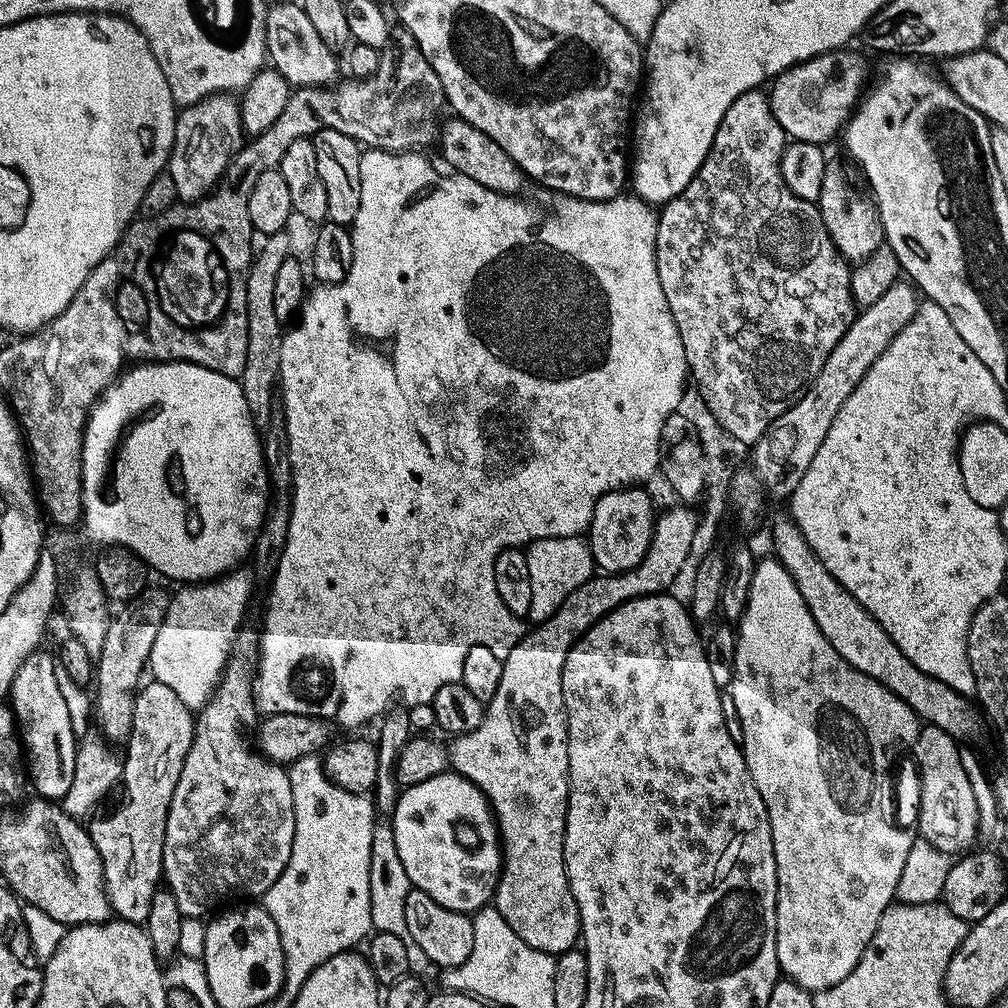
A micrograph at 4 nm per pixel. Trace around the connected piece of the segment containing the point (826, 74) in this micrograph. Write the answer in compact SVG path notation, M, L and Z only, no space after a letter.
M841 50L839 52L827 52L821 56L816 56L812 60L807 60L801 64L795 64L793 68L788 68L771 81L770 89L767 93L768 105L778 120L778 126L782 126L785 137L801 144L827 145L827 140L832 140L841 135L845 124L852 118L856 111L857 104L862 99L865 91L864 84L864 60L853 50Z

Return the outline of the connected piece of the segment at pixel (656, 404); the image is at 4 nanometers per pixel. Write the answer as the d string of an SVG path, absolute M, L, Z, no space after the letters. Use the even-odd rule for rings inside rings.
M369 148L369 149L367 149L367 150L364 150L364 151L361 151L361 153L360 153L360 181L361 181L361 182L362 182L362 190L361 190L361 191L360 191L360 205L359 205L359 206L358 206L358 214L357 214L357 215L356 215L356 219L355 219L355 220L354 220L354 222L353 222L353 223L352 223L352 224L351 224L351 225L350 225L350 231L351 231L351 233L352 233L352 241L353 241L353 242L354 242L354 262L353 262L353 263L352 263L352 265L351 265L351 266L350 266L350 274L346 274L346 278L345 278L345 279L344 279L344 280L343 280L343 282L342 282L342 283L341 283L341 284L320 284L320 285L319 285L319 286L316 286L316 289L314 289L314 290L313 290L313 292L312 292L312 289L311 289L311 291L309 291L309 292L308 292L308 293L307 293L307 296L306 296L306 299L305 299L305 301L304 301L304 303L303 303L303 305L302 305L302 311L301 311L301 312L300 312L300 313L299 313L299 316L298 316L298 321L299 321L299 320L300 320L300 325L298 325L298 326L297 326L297 328L292 328L292 329L290 329L290 330L289 330L289 329L287 329L287 331L285 331L285 332L284 332L284 341L283 341L283 342L282 342L282 358L281 358L281 359L280 359L280 379L279 379L279 381L278 381L278 386L279 386L279 389L280 389L280 392L281 392L281 395L282 395L282 400L283 400L283 396L284 396L284 405L282 405L282 411L283 411L283 413L284 413L284 421L285 421L285 422L286 422L286 434L287 434L287 435L288 435L288 464L289 464L289 465L290 465L290 469L291 469L291 468L292 468L292 476L291 476L291 472L290 472L290 483L291 483L291 489L292 489L292 513L291 513L291 514L290 514L290 524L289 524L289 533L288 533L288 534L286 534L286 544L285 544L285 549L284 549L284 550L282 550L282 556L281 556L281 561L280 561L280 562L278 562L278 566L277 566L277 570L276 570L276 573L275 573L275 575L273 575L273 576L272 576L272 577L271 577L271 580L270 580L270 582L272 582L272 589L270 589L270 590L269 590L269 592L268 592L268 609L266 609L266 610L265 610L265 612L264 612L264 629L262 629L262 630L261 630L261 632L260 632L260 661L258 661L258 662L257 662L257 664L254 664L254 695L255 695L255 698L256 698L256 707L257 707L257 709L259 709L259 711L260 711L260 712L261 712L261 713L264 713L264 714L271 714L271 713L274 713L274 712L281 712L281 713L282 713L282 714L302 714L302 715L303 715L303 716L318 716L318 717L320 717L320 719L322 719L322 720L326 720L326 721L329 721L329 722L332 722L332 721L335 721L335 720L334 720L334 718L335 718L335 716L336 716L336 720L337 720L337 722L338 722L338 723L340 723L340 724L341 724L341 726L342 726L342 727L344 727L344 728L356 728L356 727L358 727L358 726L359 726L359 724L364 724L364 723L366 723L366 722L367 722L367 720L372 720L372 719L374 719L374 720L373 720L373 721L375 721L375 720L376 720L376 719L377 719L377 718L380 718L380 717L383 717L383 716L384 716L384 715L385 715L385 713L387 713L387 711L388 711L388 709L389 709L389 708L391 708L391 707L393 707L393 705L395 705L395 704L396 704L396 703L397 703L397 702L399 702L399 703L400 703L400 704L401 704L401 705L404 705L404 706L411 706L411 705L414 705L414 704L431 704L431 703L432 703L432 699L433 699L433 698L434 698L434 696L435 696L435 694L437 694L437 693L438 693L438 690L439 690L439 689L440 689L440 688L441 688L441 687L442 687L442 686L444 686L444 685L446 685L446 684L452 684L452 683L454 683L454 682L456 682L456 681L459 681L459 680L460 680L460 679L461 679L461 676L462 676L462 674L463 674L463 663L464 663L464 661L465 661L465 659L466 659L466 654L468 654L468 653L469 653L469 651L470 651L470 648L471 648L471 647L474 647L474 646L486 646L486 647L489 647L489 648L490 648L490 650L492 650L492 651L493 651L493 652L494 652L494 654L496 654L496 655L497 655L497 658L499 658L499 659L500 659L500 660L502 660L502 661L503 661L503 660L504 660L504 659L505 659L505 658L507 658L507 656L508 656L508 655L509 655L509 654L510 654L510 650L514 650L514 646L515 646L515 645L516 645L516 644L517 644L517 643L518 643L518 642L519 642L519 640L523 640L523 639L524 639L524 637L525 637L525 635L526 635L526 627L525 627L525 628L524 628L524 624L525 624L525 621L524 621L524 620L523 620L523 619L521 619L521 617L519 617L519 616L515 616L515 615L514 615L514 614L510 614L510 610L506 610L506 606L502 606L502 598L498 598L498 590L497 590L497 589L496 589L496 587L495 587L495 586L494 586L494 562L495 562L495 561L496 561L496 559L497 559L497 558L498 558L498 554L499 554L499 553L500 553L500 552L501 552L501 551L502 551L502 549L504 549L504 548L520 548L520 547L521 547L521 545L522 545L522 546L527 546L527 545L529 545L529 544L533 544L533 542L535 542L535 540L541 540L541 539L542 539L542 538L562 538L562 537L563 537L563 536L580 536L580 535L581 535L581 534L584 534L584 533L587 533L587 531L588 531L588 523L590 523L590 522L591 522L591 521L592 521L592 515L593 515L593 514L594 514L594 506L595 506L595 505L596 505L596 503L597 503L597 502L598 502L598 498L602 498L602 494L606 494L606 493L607 493L607 492L613 492L613 491L614 491L614 490L618 490L618 489L619 489L619 488L630 488L630 487L633 487L633 486L640 486L640 485L643 485L643 484L644 484L644 483L645 483L645 482L644 482L644 481L643 481L643 480L648 480L648 479L650 479L650 478L651 478L651 476L652 476L652 475L654 475L654 476L656 476L656 475L657 475L657 472L658 472L658 469L659 469L659 466L660 466L660 435L661 435L661 434L662 434L662 428L663 428L663 424L664 424L664 420L665 420L665 419L667 419L667 417L668 417L668 416L669 416L669 415L671 415L671 414L672 414L672 413L675 413L675 412L676 412L676 411L677 411L677 409L679 409L679 408L680 408L680 407L681 407L681 406L679 406L679 404L680 404L680 399L682 399L682 398L683 398L683 396L684 396L684 379L685 379L685 380L686 380L686 381L687 381L687 380L688 380L688 379L689 379L689 376L690 376L690 373L689 373L689 370L688 370L688 363L687 363L687 362L686 362L686 350L685 350L685 349L684 349L684 347L683 347L683 346L682 346L682 338L681 338L681 337L680 337L680 335L679 335L679 334L678 334L678 326L677 326L677 325L676 325L676 323L675 323L675 322L674 322L674 318L673 318L673 317L672 317L672 315L671 315L671 314L670 314L670 306L669 306L669 305L668 305L668 303L667 303L667 302L666 302L666 294L662 294L662 282L658 282L658 266L657 266L657 265L656 265L656 221L657 221L657 219L658 219L658 212L657 212L657 209L656 209L656 208L655 208L655 207L653 207L653 205L651 205L651 204L647 204L647 203L646 203L646 202L645 202L645 201L644 201L644 200L642 200L642 199L640 199L640 197L639 197L639 196L637 196L637 195L635 195L635 194L621 194L621 195L618 195L618 196L616 196L616 197L615 197L615 198L614 198L614 199L612 199L612 200L575 200L575 199L574 199L574 198L573 198L573 196L565 196L565 197L563 197L563 198L560 198L560 199L557 199L557 201L558 201L558 202L557 202L557 204L556 204L556 216L548 216L548 217L546 217L546 218L545 218L545 220L544 220L544 221L542 221L542 222L541 222L541 224L540 224L540 216L539 216L539 214L538 214L538 213L536 213L536 212L535 212L535 210L534 210L534 209L532 209L532 208L531 208L531 206L530 206L530 205L528 205L528 204L523 204L523 202L522 202L522 201L520 201L520 198L517 198L517 197L516 197L516 196L503 196L503 195L502 195L502 193L500 193L500 192L495 192L495 191L494 191L494 190L486 190L486 186L478 186L478 182L474 182L474 181L473 181L473 180L471 180L471 179L470 179L470 178L466 178L466 177L465 177L465 176L457 176L457 175L455 175L455 174L447 174L447 175L448 175L448 176L443 176L443 174L442 174L442 173L440 173L440 172L439 172L439 170L438 170L438 169L436 169L436 168L435 168L435 166L434 166L434 165L432 165L432 164L431 164L431 162L430 162L430 161L428 161L428 160L427 160L427 158L426 158L426 157L424 157L424 156L427 156L427 155L424 155L424 154L421 154L421 153L420 153L420 152L419 152L419 151L414 151L414 152L383 152L383 151L382 151L382 150L378 150L378 149L377 149L377 148Z

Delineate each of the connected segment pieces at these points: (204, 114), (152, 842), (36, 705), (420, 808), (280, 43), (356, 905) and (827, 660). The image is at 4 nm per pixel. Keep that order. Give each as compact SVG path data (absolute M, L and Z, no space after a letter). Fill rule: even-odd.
M217 94L179 109L174 130L174 146L166 170L174 178L174 190L181 201L191 202L207 196L228 170L233 156L245 143L246 133L240 105L232 94Z
M149 679L147 683L143 685L136 693L136 698L133 702L133 726L131 735L126 740L126 746L128 746L128 760L123 761L124 775L122 777L122 788L124 784L124 805L121 806L117 812L109 814L105 820L96 820L93 824L87 825L87 830L92 835L92 841L94 846L98 850L98 854L102 858L102 870L104 871L104 885L108 891L108 903L111 911L115 913L119 919L128 920L131 924L143 925L148 919L150 914L150 906L152 905L152 899L154 894L158 891L162 884L162 873L164 870L164 839L166 838L166 818L168 817L168 811L170 810L170 802L174 798L174 790L178 786L178 778L182 774L182 766L184 765L184 759L186 754L190 750L192 745L192 739L196 733L196 722L194 719L193 709L187 708L182 702L182 698L178 698L178 694L174 694L174 690L170 690L170 686L162 686L162 682L158 682L154 679Z
M37 650L22 662L21 668L14 675L10 707L22 737L26 768L30 773L30 784L36 787L35 795L53 802L63 801L66 790L70 790L70 782L74 782L78 730L70 722L62 676L58 671L57 657L53 653L51 656L44 650Z
M449 770L438 774L434 778L426 778L426 782L407 785L401 791L396 808L391 814L390 823L394 830L394 842L398 842L398 858L402 858L402 866L406 866L406 874L410 878L413 888L420 888L426 894L430 894L430 898L434 898L434 902L438 902L450 910L469 914L475 914L493 899L496 890L496 881L500 879L502 871L502 849L496 831L496 822L492 814L492 808L488 805L486 797L478 790L478 786L470 784L466 777Z
M299 3L272 4L268 8L266 46L271 67L278 69L288 79L289 85L296 88L314 88L331 85L337 79L337 53L322 42L321 35L314 30L313 23L306 16L306 10Z
M319 755L304 756L301 760L295 760L288 768L288 777L290 778L290 790L294 794L294 846L290 854L290 862L286 862L286 870L270 886L270 890L264 893L262 897L262 906L274 918L274 922L280 927L280 939L284 941L284 987L282 989L283 999L291 1002L296 999L300 993L300 988L306 982L309 972L316 969L317 964L321 964L325 958L337 956L341 950L352 950L357 947L356 943L360 939L367 937L373 931L372 915L370 914L370 842L372 841L372 831L378 823L378 813L374 807L373 801L368 796L355 796L346 790L342 790L329 776L324 772L324 765Z
M775 558L760 560L754 570L754 578L750 582L750 596L746 602L746 610L738 621L735 629L736 650L732 654L732 708L740 719L738 743L744 754L748 772L752 775L754 786L764 803L764 809L770 822L770 834L774 842L774 862L778 890L776 891L776 960L780 964L781 973L793 980L798 986L815 994L824 988L834 986L858 966L862 954L871 944L878 930L878 922L884 911L896 900L898 878L902 878L902 866L906 866L906 858L912 849L914 839L904 828L896 825L896 808L892 805L892 763L896 760L896 748L907 753L916 743L922 727L922 721L916 712L902 698L898 698L886 686L874 682L866 674L851 668L843 658L826 642L822 630L818 630L818 622L810 614L806 602L802 602L802 594L798 594L798 586L790 578L783 564Z

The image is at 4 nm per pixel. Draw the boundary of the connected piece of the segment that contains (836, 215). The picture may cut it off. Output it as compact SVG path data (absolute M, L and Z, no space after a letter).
M832 162L825 163L818 207L822 214L822 222L834 246L849 262L865 260L867 256L875 254L885 243L884 228L880 224L880 213L876 211L875 203L867 195L864 196L859 196L852 189L851 182L844 177L844 172L838 165Z

